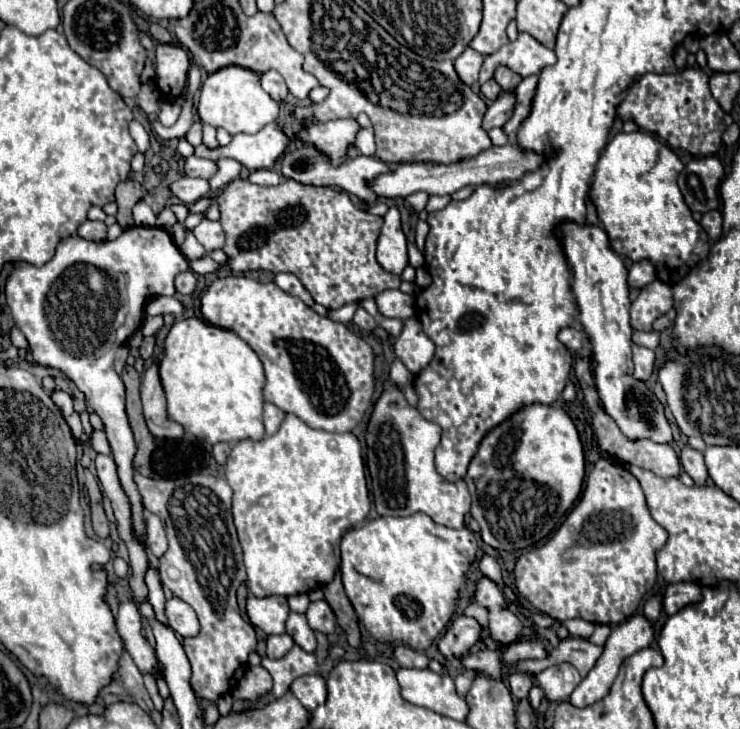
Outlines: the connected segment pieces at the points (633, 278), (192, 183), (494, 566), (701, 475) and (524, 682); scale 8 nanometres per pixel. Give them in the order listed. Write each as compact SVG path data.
M640 260L634 262L634 266L628 272L628 286L630 288L642 288L648 282L652 282L656 278L656 270L652 266L650 260Z
M182 176L180 180L176 180L176 182L170 184L170 192L182 204L194 204L196 200L200 200L200 198L204 198L204 196L210 194L210 186L208 186L208 180L204 180L204 178Z
M482 556L478 564L480 564L480 570L482 570L490 580L494 580L494 582L502 582L500 566L498 566L498 562L496 562L492 556Z
M684 446L680 450L680 464L682 468L692 476L692 480L702 486L708 478L708 470L706 470L706 464L704 464L704 456L702 452L690 448L690 446Z
M514 672L514 674L510 674L508 684L510 684L510 690L512 690L514 698L522 700L522 698L528 696L534 682L532 682L532 676L528 672Z

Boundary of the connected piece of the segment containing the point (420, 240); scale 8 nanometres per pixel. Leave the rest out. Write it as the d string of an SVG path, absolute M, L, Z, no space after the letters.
M418 220L415 226L415 244L420 250L424 248L427 235L429 233L429 225L426 221Z

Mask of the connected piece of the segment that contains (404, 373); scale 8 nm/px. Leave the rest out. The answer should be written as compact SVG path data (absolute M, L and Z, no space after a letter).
M398 358L390 364L390 380L392 380L396 386L404 388L412 378L414 378L414 376L408 372L408 368L406 368Z

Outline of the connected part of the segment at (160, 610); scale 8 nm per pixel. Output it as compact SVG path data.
M148 566L146 574L144 574L144 582L148 588L148 602L154 610L154 616L158 622L162 622L164 626L168 626L168 618L166 618L166 598L164 598L164 590L162 590L162 582L158 576L158 570L154 570L152 566Z

